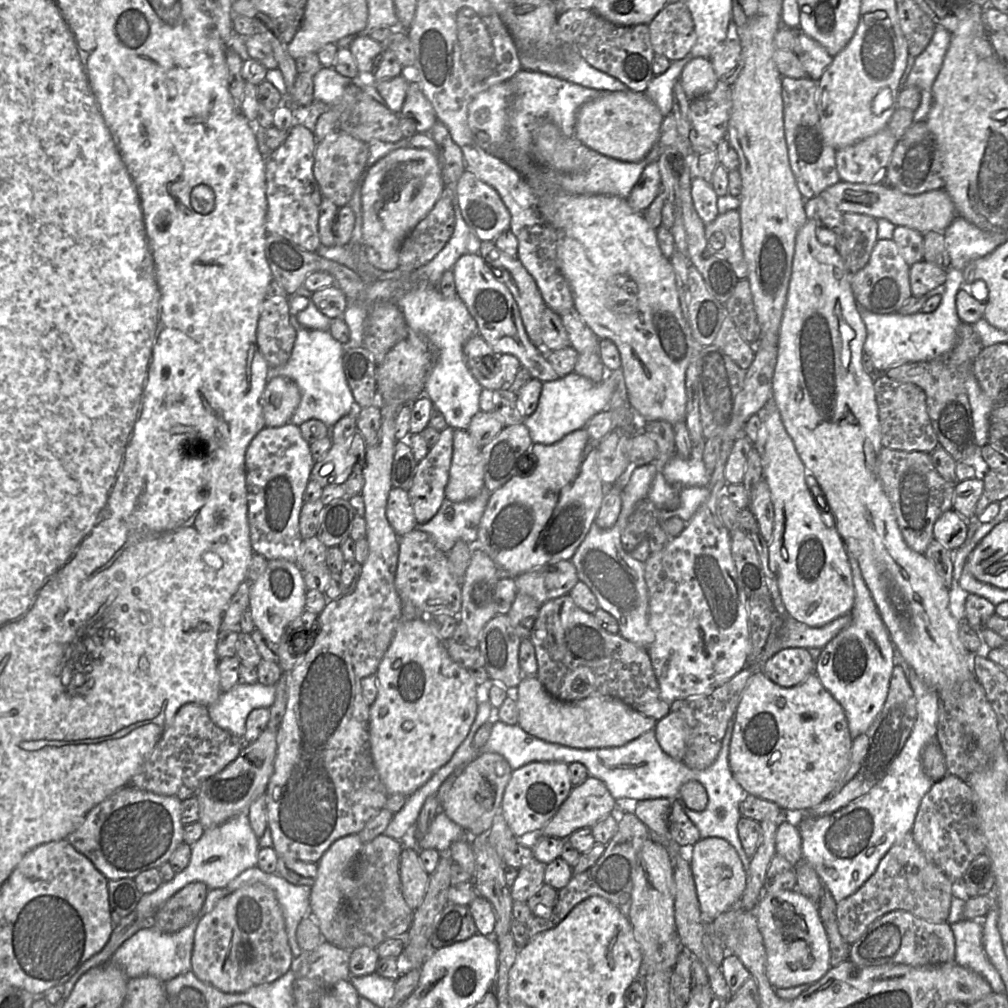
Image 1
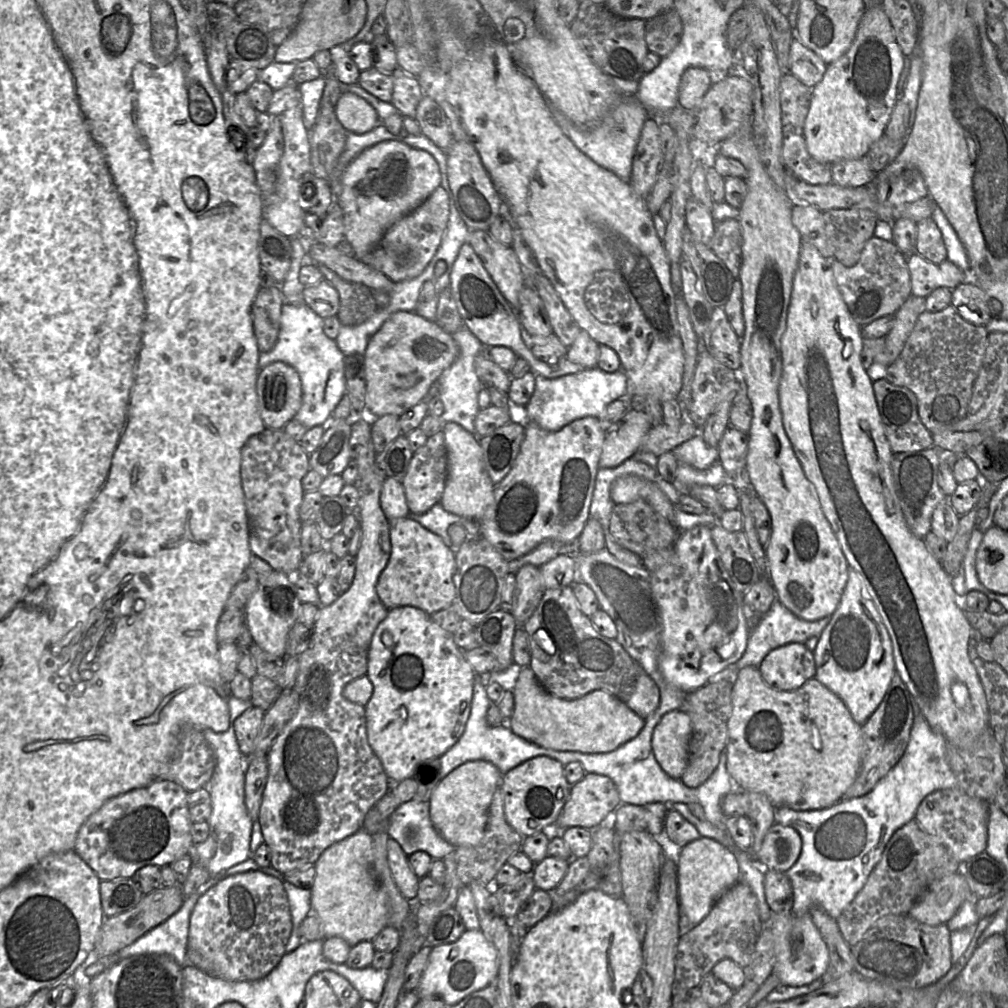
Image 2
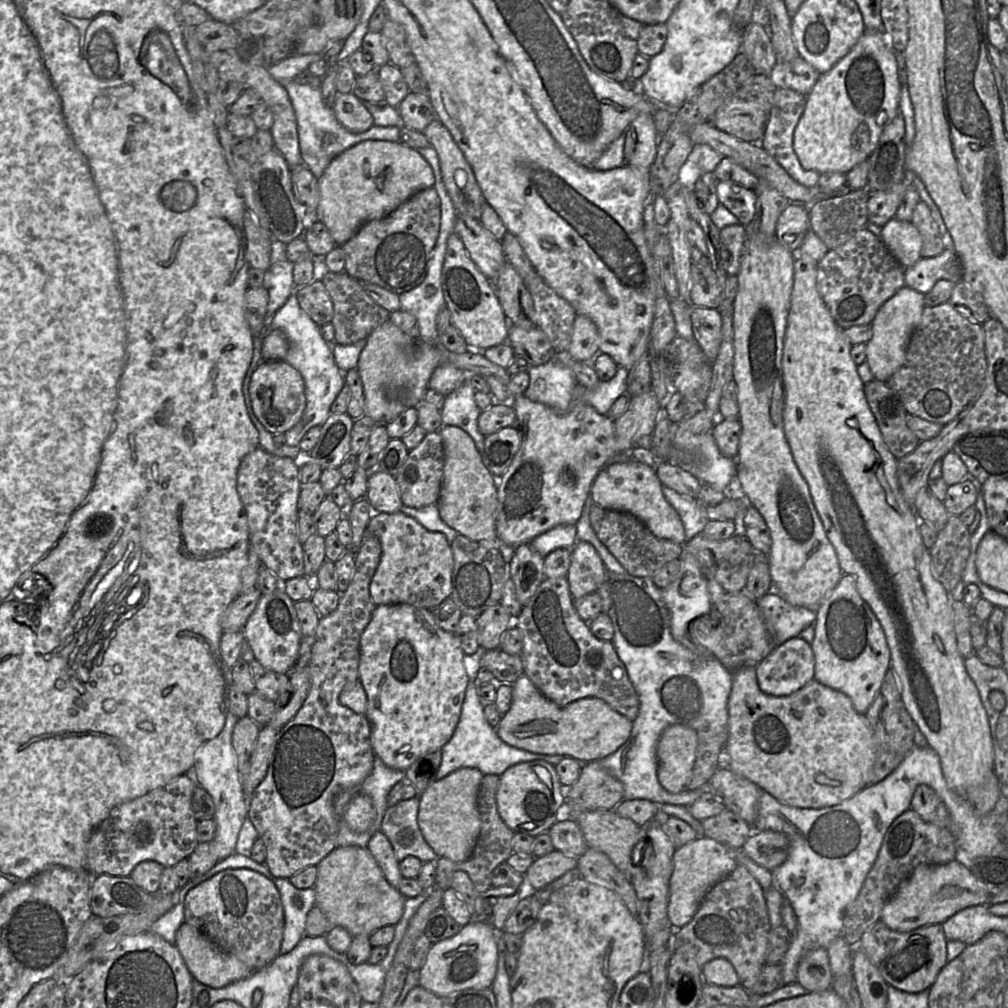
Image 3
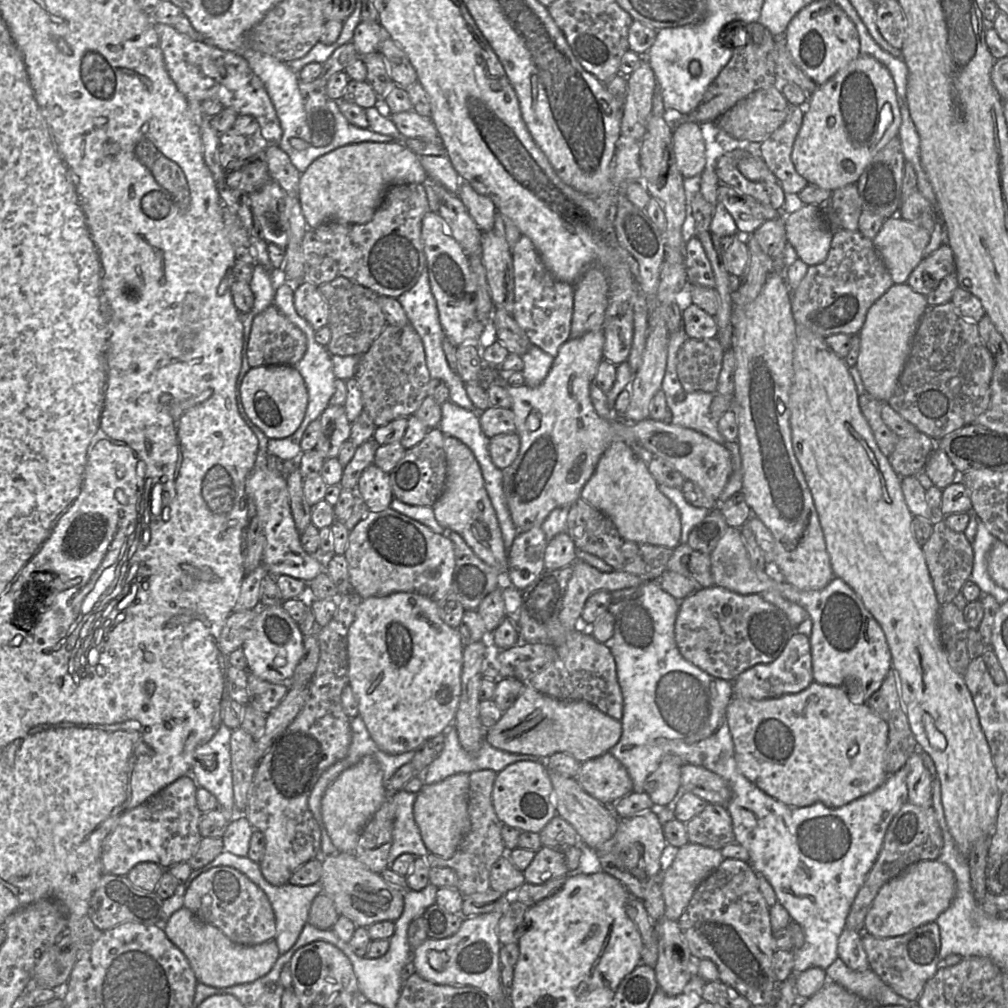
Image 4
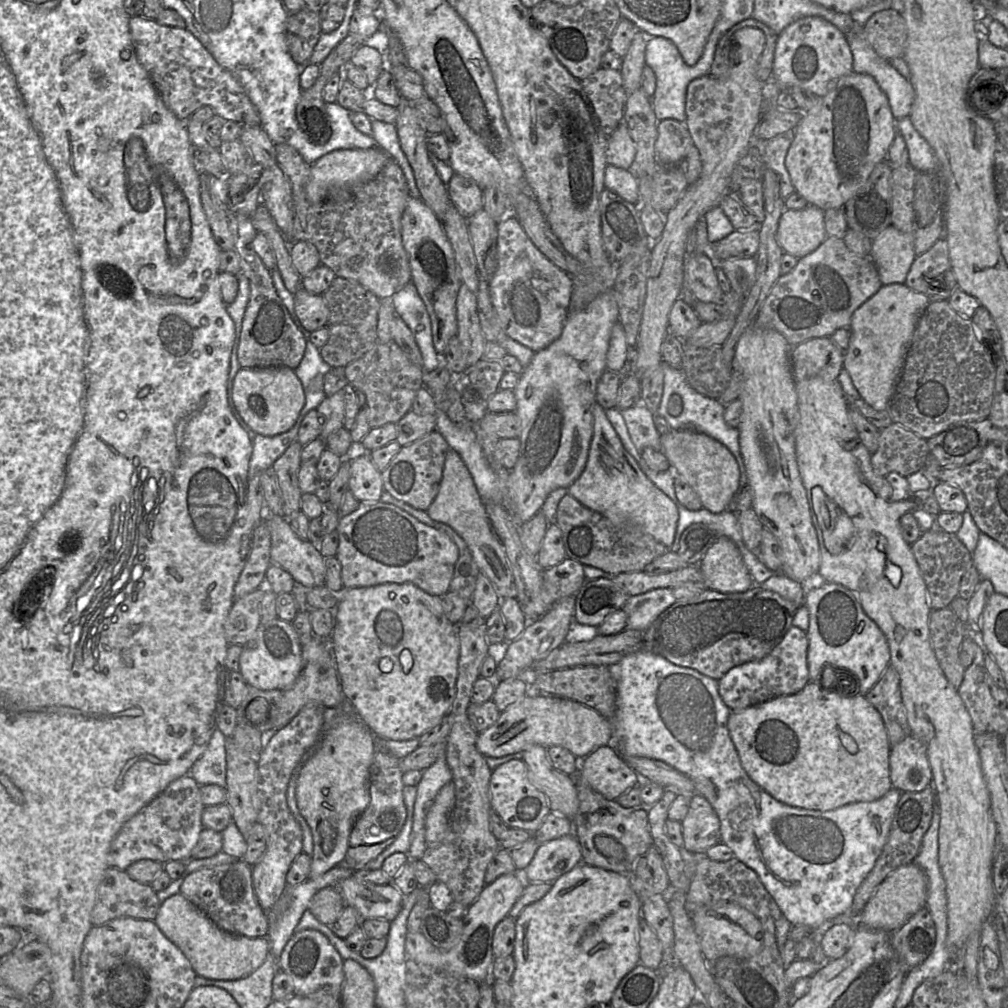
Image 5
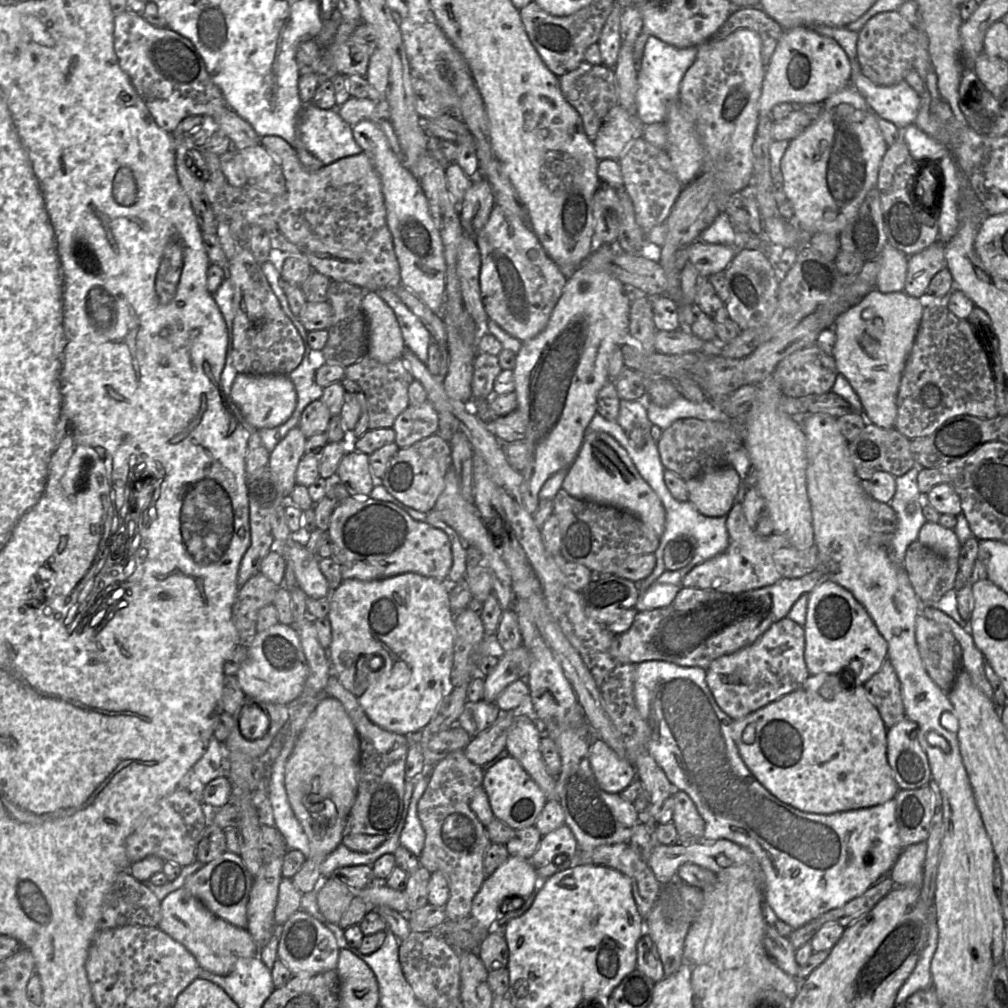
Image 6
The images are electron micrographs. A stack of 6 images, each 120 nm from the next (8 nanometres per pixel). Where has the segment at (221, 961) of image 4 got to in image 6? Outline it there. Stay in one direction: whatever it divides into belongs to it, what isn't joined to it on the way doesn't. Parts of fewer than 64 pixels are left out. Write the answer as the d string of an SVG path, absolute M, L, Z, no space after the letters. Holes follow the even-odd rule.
M184 887L169 893L160 901L161 920L158 928L172 939L182 944L197 960L199 966L217 975L229 974L235 963L242 958L259 956L260 948L254 942L247 929L242 929L214 915L199 899L191 895Z

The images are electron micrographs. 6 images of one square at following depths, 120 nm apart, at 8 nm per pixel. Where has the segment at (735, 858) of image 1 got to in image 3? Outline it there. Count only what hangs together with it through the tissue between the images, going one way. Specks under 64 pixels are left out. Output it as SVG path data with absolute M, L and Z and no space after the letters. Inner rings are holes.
M704 836L677 848L669 882L667 914L672 926L681 928L691 921L706 893L738 865L733 853L722 843Z

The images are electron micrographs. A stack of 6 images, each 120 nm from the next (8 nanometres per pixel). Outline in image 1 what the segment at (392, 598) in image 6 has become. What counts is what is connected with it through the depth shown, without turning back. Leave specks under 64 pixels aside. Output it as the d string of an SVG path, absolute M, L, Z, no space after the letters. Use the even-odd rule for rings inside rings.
M426 617L401 621L379 664L376 678L378 693L370 706L369 725L374 766L390 794L409 797L450 761L467 737L477 714L478 685L468 669L451 659L446 642L432 631Z

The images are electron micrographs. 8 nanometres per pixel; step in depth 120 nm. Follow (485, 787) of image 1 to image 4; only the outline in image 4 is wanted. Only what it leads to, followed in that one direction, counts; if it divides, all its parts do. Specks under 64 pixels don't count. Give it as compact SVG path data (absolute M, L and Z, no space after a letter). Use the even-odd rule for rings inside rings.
M457 773L431 785L423 784L417 793L413 813L422 840L428 851L443 859L451 858L464 836L470 830L468 796L470 779L468 773Z

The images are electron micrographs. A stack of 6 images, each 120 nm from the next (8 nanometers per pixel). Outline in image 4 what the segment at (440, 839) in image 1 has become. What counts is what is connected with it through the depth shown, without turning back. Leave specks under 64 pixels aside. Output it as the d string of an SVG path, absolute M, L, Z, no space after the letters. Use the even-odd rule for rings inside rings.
M403 789L393 794L395 821L392 846L387 860L388 868L402 854L409 853L416 857L425 857L430 853L414 819L413 807L417 795L417 793L407 792Z

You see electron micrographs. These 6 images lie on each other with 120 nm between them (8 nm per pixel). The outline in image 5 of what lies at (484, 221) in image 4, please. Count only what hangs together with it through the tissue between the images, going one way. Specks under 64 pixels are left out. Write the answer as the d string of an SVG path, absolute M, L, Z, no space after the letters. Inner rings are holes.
M455 173L447 188L453 205L464 217L471 217L483 209L483 189L473 180Z

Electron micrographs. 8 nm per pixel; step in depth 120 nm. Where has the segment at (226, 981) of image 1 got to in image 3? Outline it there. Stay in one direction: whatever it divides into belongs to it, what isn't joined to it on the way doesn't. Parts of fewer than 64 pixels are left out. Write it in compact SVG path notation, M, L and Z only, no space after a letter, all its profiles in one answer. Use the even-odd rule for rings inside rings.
M226 869L192 888L186 895L185 922L201 930L223 951L251 969L261 969L280 955L284 910L275 884L249 869Z

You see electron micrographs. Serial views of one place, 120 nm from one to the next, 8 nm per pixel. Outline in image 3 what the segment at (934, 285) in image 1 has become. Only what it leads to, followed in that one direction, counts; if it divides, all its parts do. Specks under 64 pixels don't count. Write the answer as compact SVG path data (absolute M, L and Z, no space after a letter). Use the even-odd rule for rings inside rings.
M944 250L932 258L920 258L913 266L905 269L905 286L922 294L931 291L939 280L954 284L962 281L963 269L955 252Z

